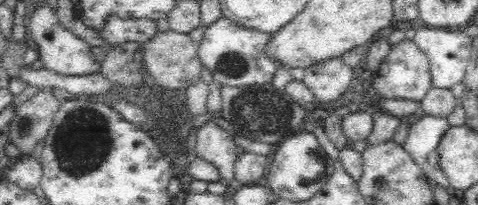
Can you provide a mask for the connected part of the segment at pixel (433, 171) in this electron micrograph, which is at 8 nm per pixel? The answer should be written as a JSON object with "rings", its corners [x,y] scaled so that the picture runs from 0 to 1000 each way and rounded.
{"rings":[[[887,561],[858,610],[843,707],[893,863],[912,883],[916,907],[931,917],[944,902],[937,888],[937,859],[921,815],[914,717],[937,615],[941,610],[933,571]]]}

